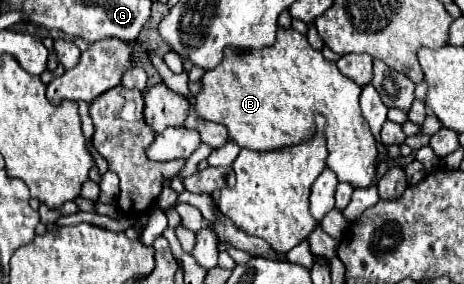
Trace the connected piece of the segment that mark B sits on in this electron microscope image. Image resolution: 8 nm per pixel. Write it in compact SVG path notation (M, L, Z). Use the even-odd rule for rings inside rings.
M278 28L276 42L270 48L242 54L226 50L222 62L204 74L202 84L200 94L194 98L196 114L224 124L228 138L240 148L268 152L298 146L316 134L314 116L322 114L326 118L326 168L338 176L338 182L348 182L354 190L378 182L376 140L358 104L362 88L340 74L336 64L326 60L322 52L312 50L304 34Z

